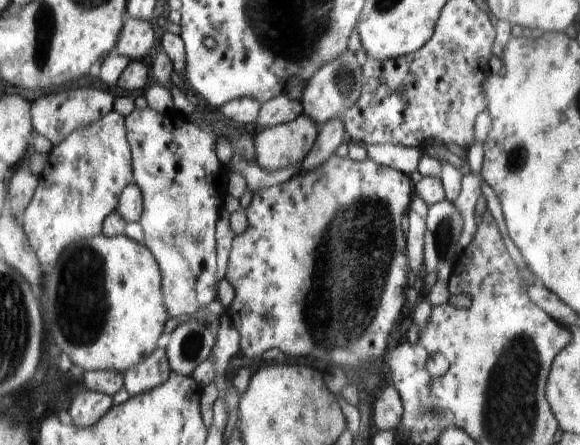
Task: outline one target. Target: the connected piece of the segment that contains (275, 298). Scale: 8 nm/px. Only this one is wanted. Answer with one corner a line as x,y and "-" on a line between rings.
331,155
321,166
318,166
312,171
306,171
305,173
300,172
297,176
294,176
287,182
275,186
270,186
269,188
264,188
254,193
252,202
250,202
250,205
246,208
248,228
246,228
246,231
243,234
236,235
233,239
231,252
229,255
227,274
225,278
225,280
232,286
232,288
234,288
235,291
234,301
229,306
227,306
225,314
228,316
232,326
234,326
236,331
240,334
239,351
241,353
239,354
246,354
248,358
253,358
262,355
267,350
278,348
278,350
281,350
283,353
290,356
312,356
312,358
318,360
330,360
330,362
336,362
336,364
340,364
342,368
344,366
360,366
360,364
364,364
364,362
376,362
376,360
380,360
380,358
384,356
384,352
388,350
388,334
390,334
390,330
393,330
393,328
396,327
398,316
400,316
400,312
402,312
402,306
404,306
404,288
406,288
406,264
409,264
409,261
408,258
406,258
407,239
404,238
404,232
402,232
402,228
400,228
400,226
402,226
402,218
404,218
406,210
409,210
411,200
414,198
414,188
412,188
410,182
411,181
409,180
409,176
402,174
402,172
399,172
398,169
392,169
386,165
379,164
376,161
371,160
369,157
367,157
364,161
354,161
349,157
338,157
337,155

